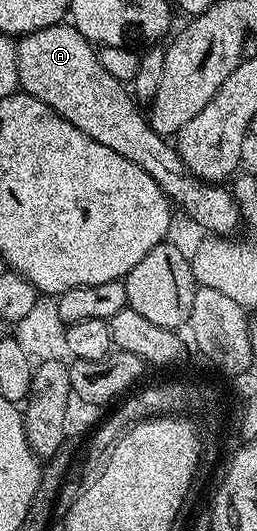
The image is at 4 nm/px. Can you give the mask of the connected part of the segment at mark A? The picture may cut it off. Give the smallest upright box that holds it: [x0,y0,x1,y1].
[16,23,241,235]

